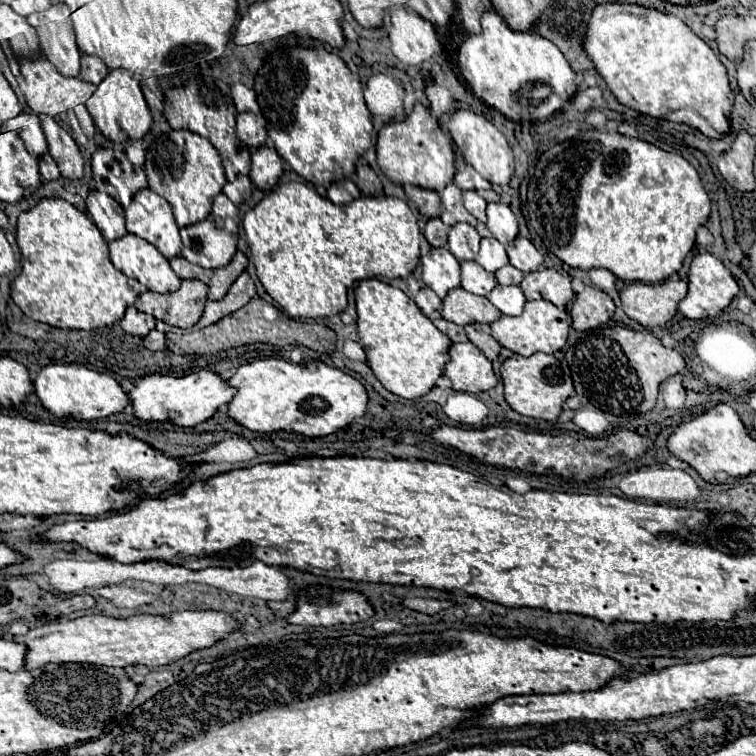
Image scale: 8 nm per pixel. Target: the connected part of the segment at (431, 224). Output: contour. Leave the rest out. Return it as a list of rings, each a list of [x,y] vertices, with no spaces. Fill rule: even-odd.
[[[439,217],[429,219],[423,233],[425,233],[427,241],[429,241],[433,247],[445,247],[445,245],[447,245],[447,233],[449,233],[449,227],[443,225],[443,221],[441,221]]]

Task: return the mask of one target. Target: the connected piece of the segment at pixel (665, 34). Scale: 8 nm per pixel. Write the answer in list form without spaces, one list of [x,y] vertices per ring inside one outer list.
[[[599,3],[593,9],[583,47],[595,63],[597,73],[625,107],[649,117],[691,125],[713,139],[721,139],[729,133],[729,113],[733,109],[735,95],[729,87],[727,71],[713,49],[675,15],[631,3]]]

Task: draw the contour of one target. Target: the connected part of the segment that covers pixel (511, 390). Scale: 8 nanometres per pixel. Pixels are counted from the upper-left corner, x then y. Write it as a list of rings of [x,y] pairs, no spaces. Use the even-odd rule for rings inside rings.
[[[533,353],[531,357],[513,355],[501,365],[501,379],[505,385],[505,401],[521,415],[555,421],[567,397],[575,393],[567,363],[547,353]]]

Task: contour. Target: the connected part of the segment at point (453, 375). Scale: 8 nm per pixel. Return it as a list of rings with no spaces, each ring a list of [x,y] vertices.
[[[471,341],[451,343],[449,357],[451,361],[445,365],[445,375],[455,391],[481,393],[497,385],[491,361]]]

